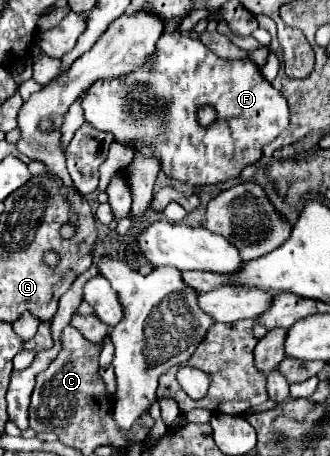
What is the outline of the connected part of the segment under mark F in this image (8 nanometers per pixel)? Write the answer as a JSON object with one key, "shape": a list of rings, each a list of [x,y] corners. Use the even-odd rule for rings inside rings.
{"shape":[[[180,32],[162,34],[156,42],[154,62],[146,62],[134,72],[118,78],[104,78],[90,86],[84,98],[84,118],[96,130],[112,132],[120,144],[126,144],[134,154],[154,156],[160,160],[160,170],[174,180],[200,186],[236,178],[246,164],[260,162],[262,148],[272,142],[290,122],[286,98],[260,74],[250,60],[224,60],[210,52],[200,40],[182,36]],[[210,106],[216,110],[216,120],[210,126],[198,122],[198,110]]]}

